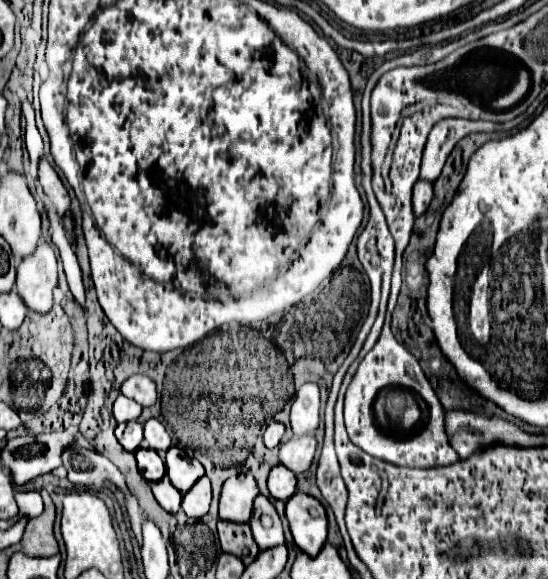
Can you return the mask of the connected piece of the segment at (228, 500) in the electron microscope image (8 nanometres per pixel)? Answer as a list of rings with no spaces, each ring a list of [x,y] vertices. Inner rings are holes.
[[[251,474],[231,476],[223,484],[223,492],[219,500],[219,518],[229,522],[247,522],[257,494],[259,488]]]

